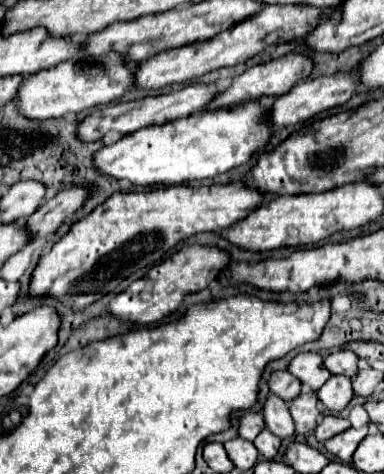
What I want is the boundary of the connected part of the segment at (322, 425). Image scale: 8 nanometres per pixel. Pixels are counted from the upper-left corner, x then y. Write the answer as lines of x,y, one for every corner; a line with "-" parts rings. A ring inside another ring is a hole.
330,414
330,416
324,416
318,422
318,426
314,430
314,436
316,436
318,442
324,442
324,440
328,440
328,438
332,438
332,436
336,436
336,434
348,430
348,428
350,428
350,422
346,418

